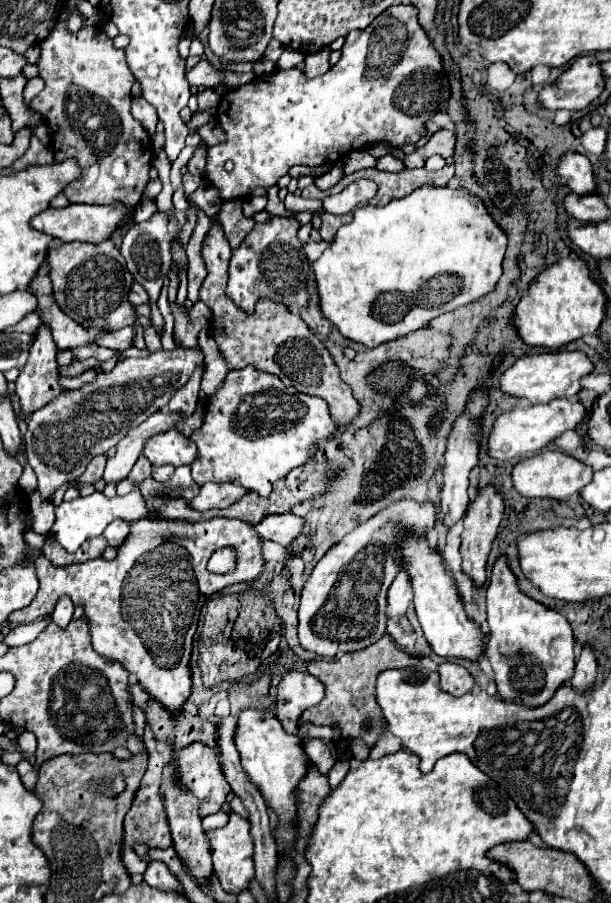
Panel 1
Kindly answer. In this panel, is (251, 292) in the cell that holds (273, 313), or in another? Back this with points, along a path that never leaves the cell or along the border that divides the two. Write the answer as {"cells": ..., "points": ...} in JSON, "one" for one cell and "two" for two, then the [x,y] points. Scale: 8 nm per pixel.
{"cells":"two","points":[[233,249],[231,257],[229,257],[225,295],[241,311],[252,315],[256,304],[260,300],[272,300],[276,304],[283,304],[294,309]]}

